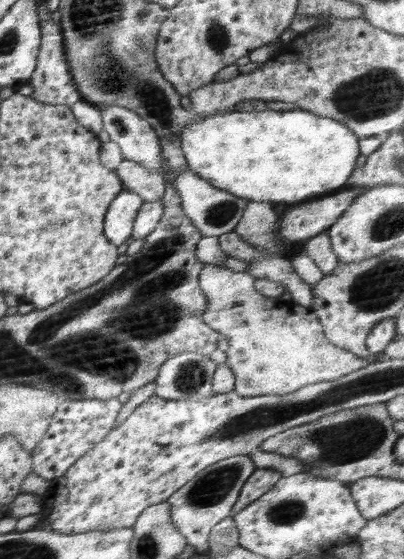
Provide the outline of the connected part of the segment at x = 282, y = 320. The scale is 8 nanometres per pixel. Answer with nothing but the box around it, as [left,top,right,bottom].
[201,262,370,397]

